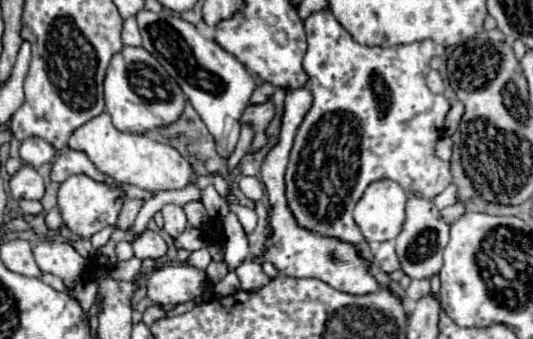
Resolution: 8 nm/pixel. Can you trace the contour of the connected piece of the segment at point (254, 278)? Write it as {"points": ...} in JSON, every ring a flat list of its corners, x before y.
{"points":[[248,260,248,262,242,262,238,268,236,268,236,276,242,284,242,290,246,292,254,292,254,290,260,290,266,282,270,282,270,278,264,274,262,266]]}

